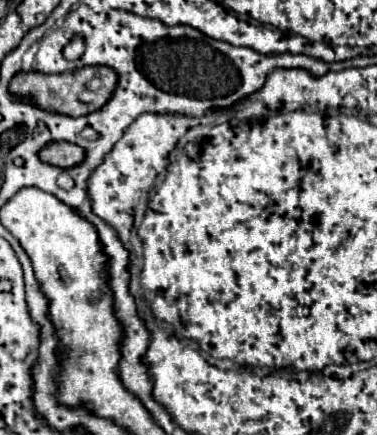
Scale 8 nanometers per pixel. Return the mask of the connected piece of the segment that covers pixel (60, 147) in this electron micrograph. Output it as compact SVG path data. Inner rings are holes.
M57 141L57 143L47 145L39 153L39 157L49 165L55 165L61 169L71 169L85 159L85 149L81 149L79 145L67 143L67 141Z

